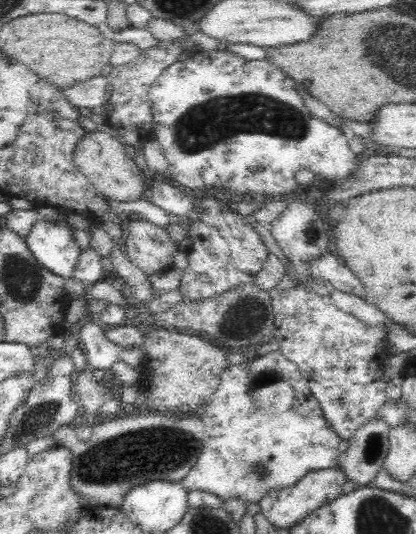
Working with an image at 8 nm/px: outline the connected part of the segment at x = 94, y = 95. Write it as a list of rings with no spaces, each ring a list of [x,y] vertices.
[[[101,74],[87,78],[79,83],[64,89],[65,97],[76,108],[84,113],[89,113],[95,107],[102,106],[106,101],[108,91],[107,78]]]

